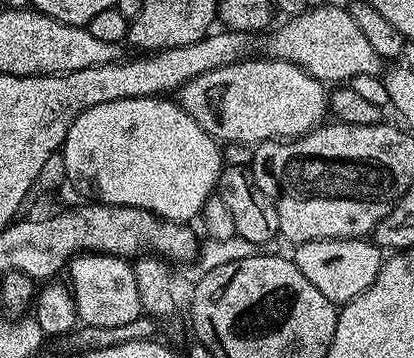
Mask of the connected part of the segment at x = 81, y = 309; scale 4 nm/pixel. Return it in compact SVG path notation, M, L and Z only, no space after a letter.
M100 253L74 255L67 264L67 282L73 292L78 320L87 326L123 326L143 315L139 301L139 289L135 289L135 273L122 256Z

